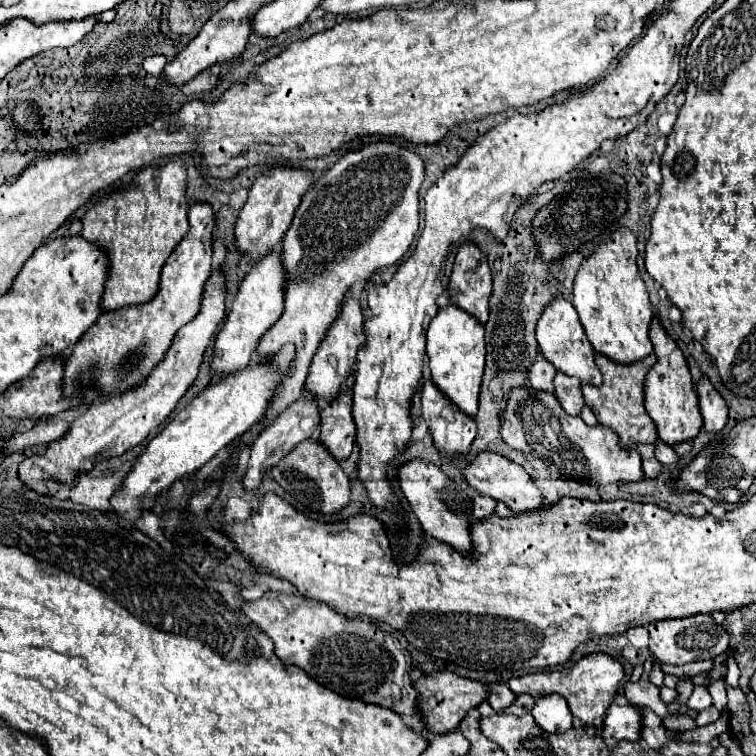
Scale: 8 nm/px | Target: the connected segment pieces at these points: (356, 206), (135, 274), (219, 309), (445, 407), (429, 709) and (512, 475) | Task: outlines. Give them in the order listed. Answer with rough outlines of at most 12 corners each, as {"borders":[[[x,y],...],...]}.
{"borders":[[[346,152],[282,242],[284,314],[264,358],[296,360],[256,432],[302,396],[352,284],[418,230],[420,154]],[[186,166],[138,172],[96,202],[102,310],[142,304],[188,234]],[[220,268],[200,312],[130,392],[98,398],[18,472],[38,494],[120,456],[170,416],[226,312]],[[422,386],[422,418],[442,456],[454,460],[476,438],[474,418]],[[452,672],[414,682],[430,734],[454,732],[486,686]],[[494,452],[462,470],[478,492],[512,512],[544,506],[526,470]]]}

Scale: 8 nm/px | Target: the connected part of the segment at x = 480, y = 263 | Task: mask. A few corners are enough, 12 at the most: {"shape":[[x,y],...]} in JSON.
{"shape":[[476,244],[458,248],[448,292],[488,320],[492,276]]}

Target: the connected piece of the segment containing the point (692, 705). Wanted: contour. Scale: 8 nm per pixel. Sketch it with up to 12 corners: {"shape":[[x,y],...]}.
{"shape":[[695,685],[687,707],[698,712],[712,705],[708,689]]}

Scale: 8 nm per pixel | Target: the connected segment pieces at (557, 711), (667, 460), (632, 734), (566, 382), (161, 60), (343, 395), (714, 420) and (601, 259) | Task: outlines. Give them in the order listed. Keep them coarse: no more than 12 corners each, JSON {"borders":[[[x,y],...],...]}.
{"borders":[[[558,694],[536,700],[532,716],[544,732],[572,728],[572,712]],[[656,440],[656,458],[662,464],[676,464],[678,454],[672,446]],[[612,704],[602,738],[612,750],[618,742],[640,740],[640,710]],[[556,372],[554,392],[568,414],[580,416],[580,380]],[[148,56],[144,70],[160,76],[166,66],[166,56]],[[354,374],[322,410],[320,442],[336,460],[350,458]],[[708,376],[698,380],[706,432],[720,432],[728,406]],[[620,228],[580,264],[572,304],[596,352],[652,354],[654,312]]]}

